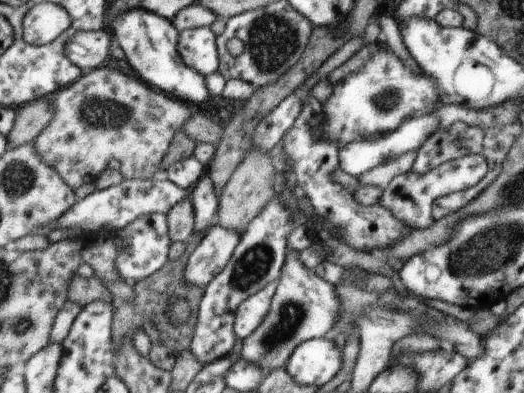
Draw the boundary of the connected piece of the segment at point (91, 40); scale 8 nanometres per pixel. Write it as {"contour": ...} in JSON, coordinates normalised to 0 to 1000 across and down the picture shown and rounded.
{"contour":[[[204,69],[183,79],[155,79],[139,94],[124,122],[132,153],[168,183],[187,176],[221,115],[214,76]]]}

